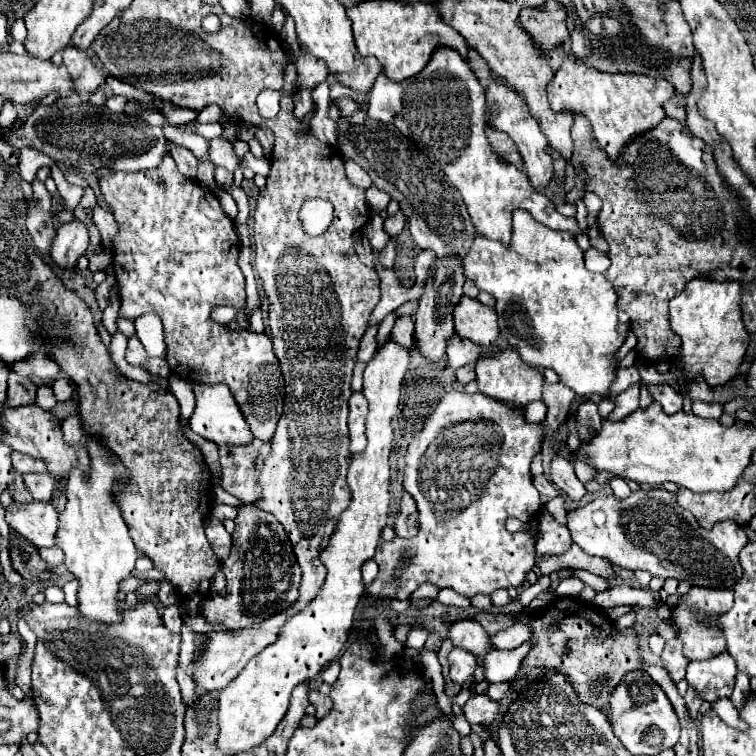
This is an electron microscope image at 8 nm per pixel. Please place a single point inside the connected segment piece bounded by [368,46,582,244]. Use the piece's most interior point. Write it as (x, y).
(443, 110)

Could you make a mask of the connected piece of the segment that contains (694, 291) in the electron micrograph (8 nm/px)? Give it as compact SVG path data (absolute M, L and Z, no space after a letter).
M704 276L690 280L678 296L670 300L670 328L682 340L682 348L676 366L688 370L688 378L698 372L710 386L722 386L738 374L750 344L750 334L744 330L740 320L740 300L744 284L734 280L704 280Z

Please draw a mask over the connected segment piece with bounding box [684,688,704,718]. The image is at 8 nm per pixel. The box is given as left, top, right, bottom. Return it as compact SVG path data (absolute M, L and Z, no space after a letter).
M690 688L690 690L686 692L684 700L686 700L686 706L688 706L692 718L696 718L696 716L698 716L698 710L700 710L700 706L702 706L704 700L700 700L700 696L696 696L696 690L694 690L694 688Z

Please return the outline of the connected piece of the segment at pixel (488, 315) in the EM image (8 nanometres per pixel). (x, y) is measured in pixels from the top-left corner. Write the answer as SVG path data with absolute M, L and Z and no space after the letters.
M462 296L454 308L454 326L458 336L472 340L482 348L492 346L500 334L494 308L488 308L468 296Z

